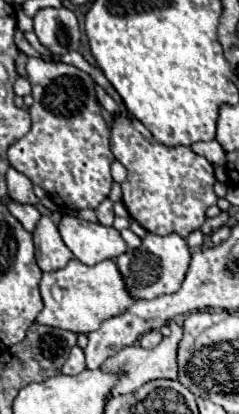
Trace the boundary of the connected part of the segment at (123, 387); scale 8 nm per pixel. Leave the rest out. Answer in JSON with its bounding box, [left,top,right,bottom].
[102,322,182,396]

